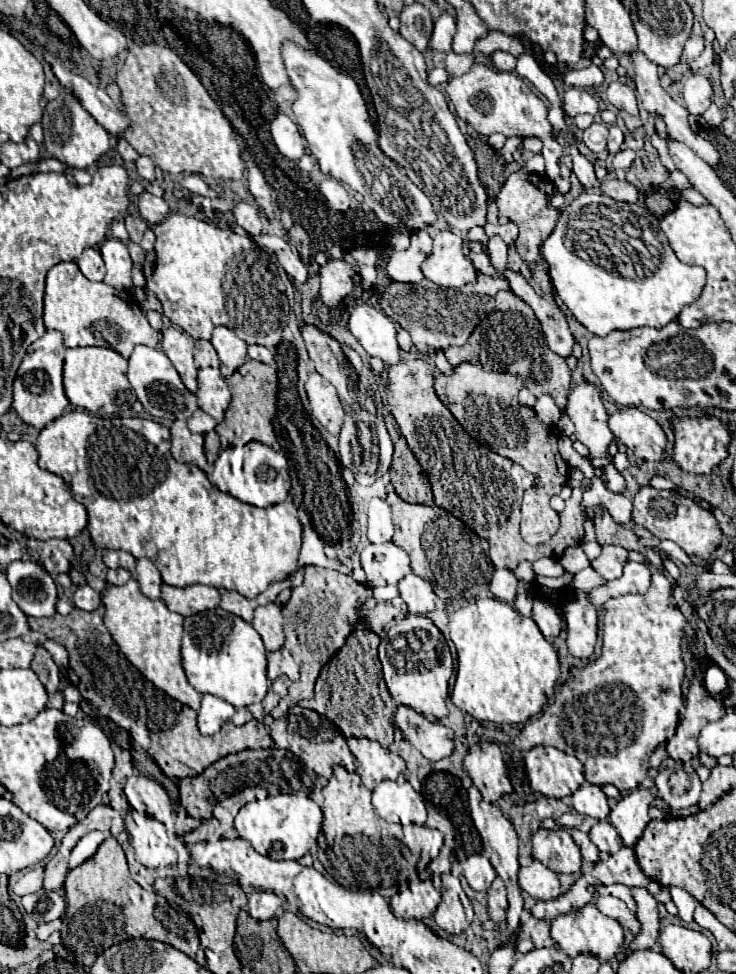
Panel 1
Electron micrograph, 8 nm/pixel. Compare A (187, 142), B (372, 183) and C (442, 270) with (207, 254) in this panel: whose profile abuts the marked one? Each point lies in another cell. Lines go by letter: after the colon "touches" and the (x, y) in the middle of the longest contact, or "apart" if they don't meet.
A: apart
B: apart
C: apart

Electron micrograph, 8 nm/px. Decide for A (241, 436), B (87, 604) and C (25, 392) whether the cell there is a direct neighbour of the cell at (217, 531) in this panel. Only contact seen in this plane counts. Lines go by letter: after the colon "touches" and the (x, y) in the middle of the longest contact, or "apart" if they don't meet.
A: apart
B: apart
C: touches (53, 420)

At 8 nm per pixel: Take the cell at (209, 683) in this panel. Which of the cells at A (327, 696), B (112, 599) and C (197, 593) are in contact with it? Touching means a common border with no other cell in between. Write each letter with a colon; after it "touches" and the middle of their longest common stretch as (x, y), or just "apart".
A: apart
B: touches (181, 661)
C: touches (202, 611)

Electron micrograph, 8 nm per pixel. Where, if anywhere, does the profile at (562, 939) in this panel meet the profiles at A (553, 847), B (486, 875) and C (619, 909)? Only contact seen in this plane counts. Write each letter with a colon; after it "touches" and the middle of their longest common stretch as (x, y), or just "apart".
A: apart
B: apart
C: touches (608, 916)

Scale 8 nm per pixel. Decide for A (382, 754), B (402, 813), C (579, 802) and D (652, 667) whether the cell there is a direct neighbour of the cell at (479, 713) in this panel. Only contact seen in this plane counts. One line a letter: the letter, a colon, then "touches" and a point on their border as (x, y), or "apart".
A: apart
B: apart
C: apart
D: touches (541, 710)

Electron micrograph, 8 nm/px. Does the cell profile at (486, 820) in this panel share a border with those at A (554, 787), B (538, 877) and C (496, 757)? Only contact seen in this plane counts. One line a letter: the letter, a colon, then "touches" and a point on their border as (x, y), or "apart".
A: apart
B: touches (517, 879)
C: touches (482, 795)

